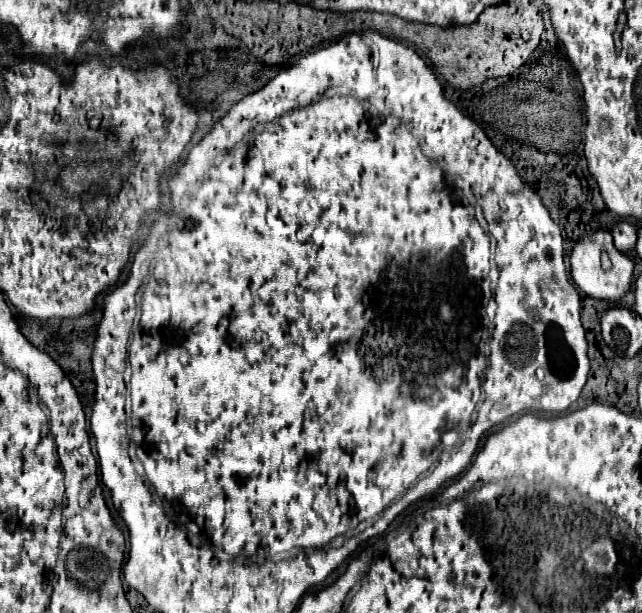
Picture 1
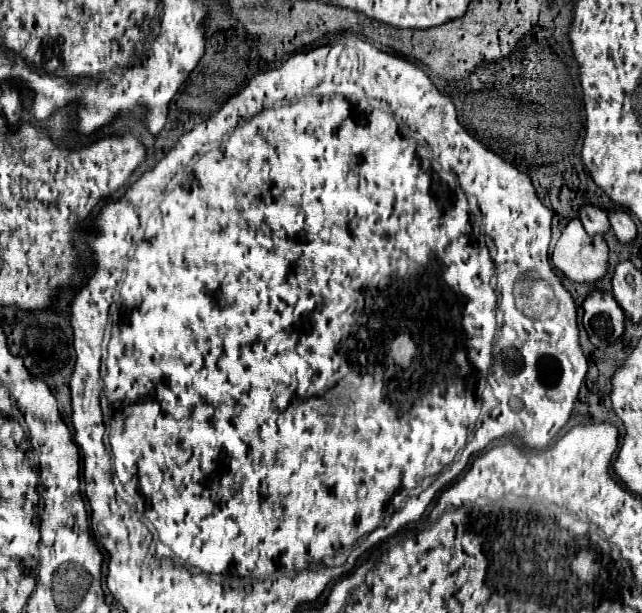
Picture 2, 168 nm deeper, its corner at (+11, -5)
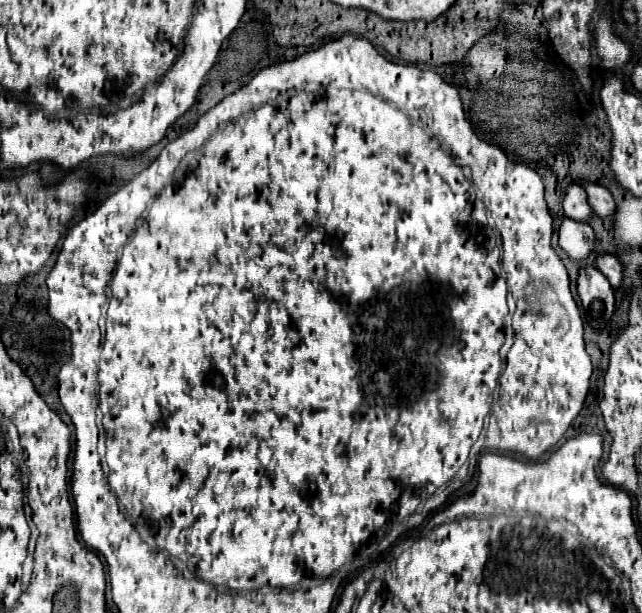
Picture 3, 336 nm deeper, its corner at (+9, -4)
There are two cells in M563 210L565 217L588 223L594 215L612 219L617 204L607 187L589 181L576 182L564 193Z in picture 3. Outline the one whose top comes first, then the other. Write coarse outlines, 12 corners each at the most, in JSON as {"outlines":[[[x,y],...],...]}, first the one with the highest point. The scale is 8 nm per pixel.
{"outlines":[[[583,185],[594,215],[612,219],[617,204],[609,189]],[[583,183],[564,193],[565,217],[588,223],[594,216]]]}

